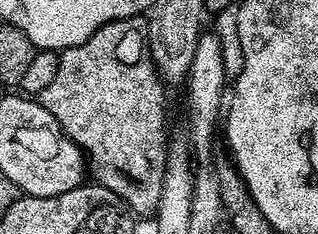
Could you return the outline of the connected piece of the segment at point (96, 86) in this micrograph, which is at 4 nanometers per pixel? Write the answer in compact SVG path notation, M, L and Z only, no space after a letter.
M140 17L119 19L113 23L102 25L102 29L98 29L90 38L82 41L82 45L68 47L66 50L59 52L59 57L58 74L54 76L54 81L50 81L50 85L46 85L46 89L38 97L38 102L51 113L54 121L58 121L60 128L80 146L80 150L86 156L86 167L90 172L91 178L99 183L100 186L113 191L117 200L124 202L125 199L137 211L137 216L151 216L156 208L159 207L160 198L162 197L162 181L166 173L170 134L168 135L167 129L164 128L164 122L168 119L168 111L164 108L164 90L166 90L166 87L161 80L160 74L156 72L156 66L152 64L152 54L148 48L145 20Z

